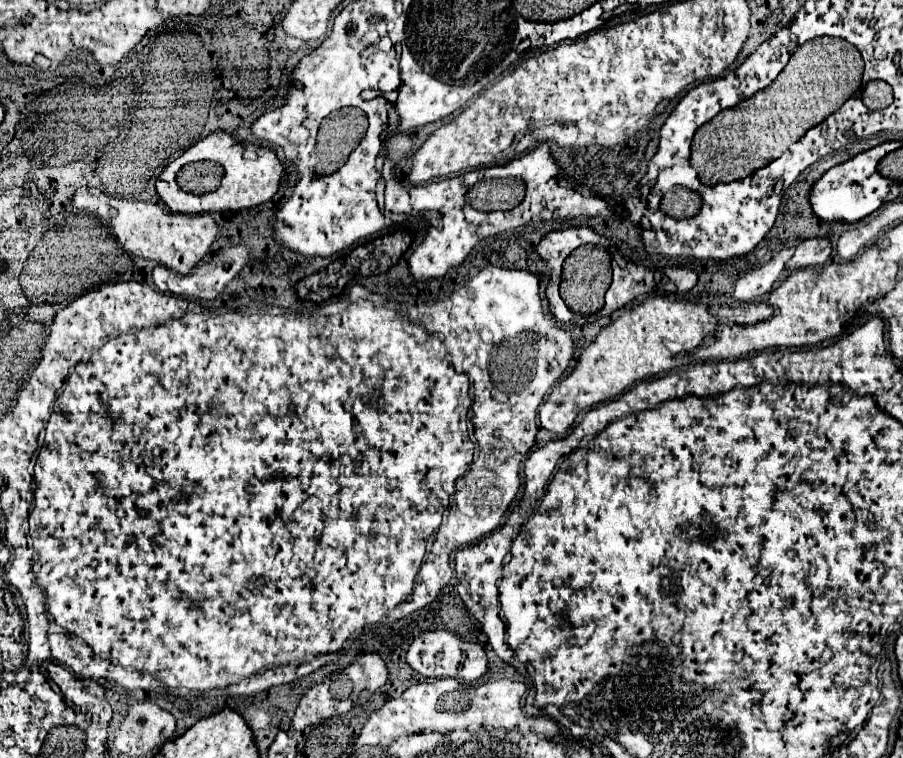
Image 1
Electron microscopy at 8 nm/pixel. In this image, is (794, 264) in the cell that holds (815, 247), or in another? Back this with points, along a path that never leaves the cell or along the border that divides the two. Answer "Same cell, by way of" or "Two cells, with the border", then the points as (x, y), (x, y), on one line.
Same cell, by way of (805, 258)

